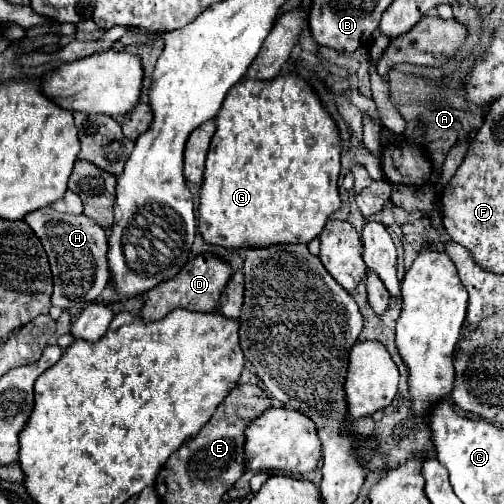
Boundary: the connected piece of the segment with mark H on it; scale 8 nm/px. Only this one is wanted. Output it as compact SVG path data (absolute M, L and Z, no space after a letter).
M50 206L26 214L24 222L38 234L48 254L48 262L54 278L52 304L66 310L96 300L110 280L110 270L106 264L106 254L108 254L106 232L84 214L78 216L62 214Z

